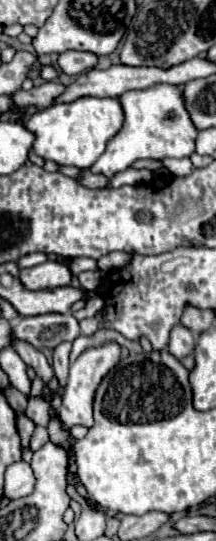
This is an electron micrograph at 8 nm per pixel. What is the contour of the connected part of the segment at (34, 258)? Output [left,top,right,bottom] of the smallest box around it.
[17,253,47,269]

